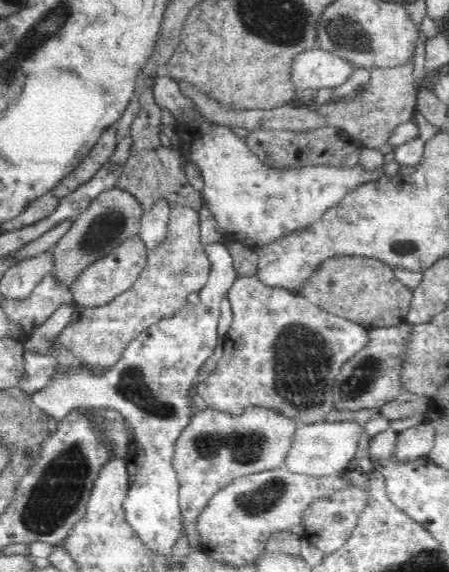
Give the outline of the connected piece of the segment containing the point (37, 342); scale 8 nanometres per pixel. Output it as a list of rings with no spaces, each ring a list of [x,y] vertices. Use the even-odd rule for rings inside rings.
[[[69,299],[35,330],[27,341],[23,341],[24,350],[35,353],[46,353],[52,349],[54,338],[59,337],[62,330],[69,324],[72,317],[73,302]]]

